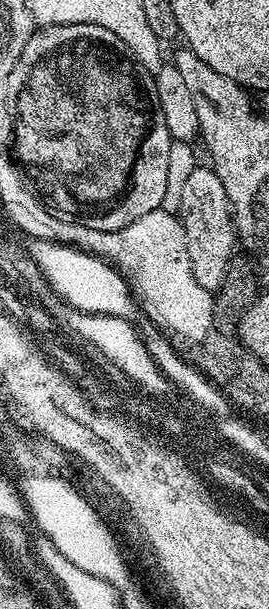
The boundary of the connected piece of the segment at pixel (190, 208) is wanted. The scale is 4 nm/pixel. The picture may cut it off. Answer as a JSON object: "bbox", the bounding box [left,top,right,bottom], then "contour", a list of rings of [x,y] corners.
{"bbox":[179,167,239,291],"contour":[[[199,167],[191,171],[191,176],[183,187],[179,216],[187,238],[191,272],[194,273],[199,287],[210,291],[220,290],[227,263],[234,257],[239,242],[237,230],[233,227],[233,214],[229,208],[227,191],[223,191],[223,183],[219,183],[219,175],[212,167]]]}

